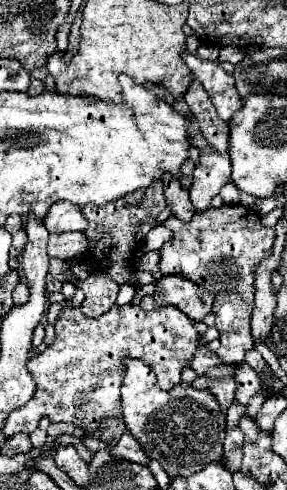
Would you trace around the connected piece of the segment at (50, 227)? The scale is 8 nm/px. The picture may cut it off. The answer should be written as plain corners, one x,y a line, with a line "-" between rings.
59,201
53,203
43,219
49,233
67,233
67,231
85,231
87,221
83,219
77,205

